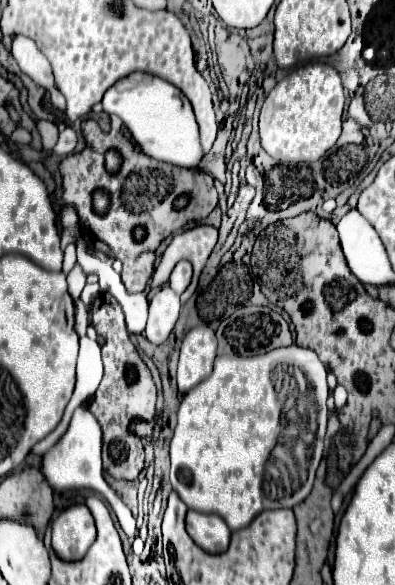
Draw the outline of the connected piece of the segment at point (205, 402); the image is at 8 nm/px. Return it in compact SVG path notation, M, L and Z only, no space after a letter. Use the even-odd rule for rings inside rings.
M298 348L296 352L298 368L302 368L306 372L306 380L314 384L316 402L320 406L314 456L310 460L308 478L302 488L282 500L270 500L262 492L264 466L278 443L282 430L282 402L276 398L274 384L270 380L270 372L278 364L278 352L272 350L260 356L216 356L214 372L184 396L178 410L174 438L170 442L170 484L190 510L218 514L224 518L230 530L242 530L254 520L254 516L258 516L258 512L284 506L292 508L310 494L314 472L324 454L324 434L328 418L326 400L330 396L330 390L326 384L328 372L320 358L306 348ZM312 358L314 362L308 362Z

